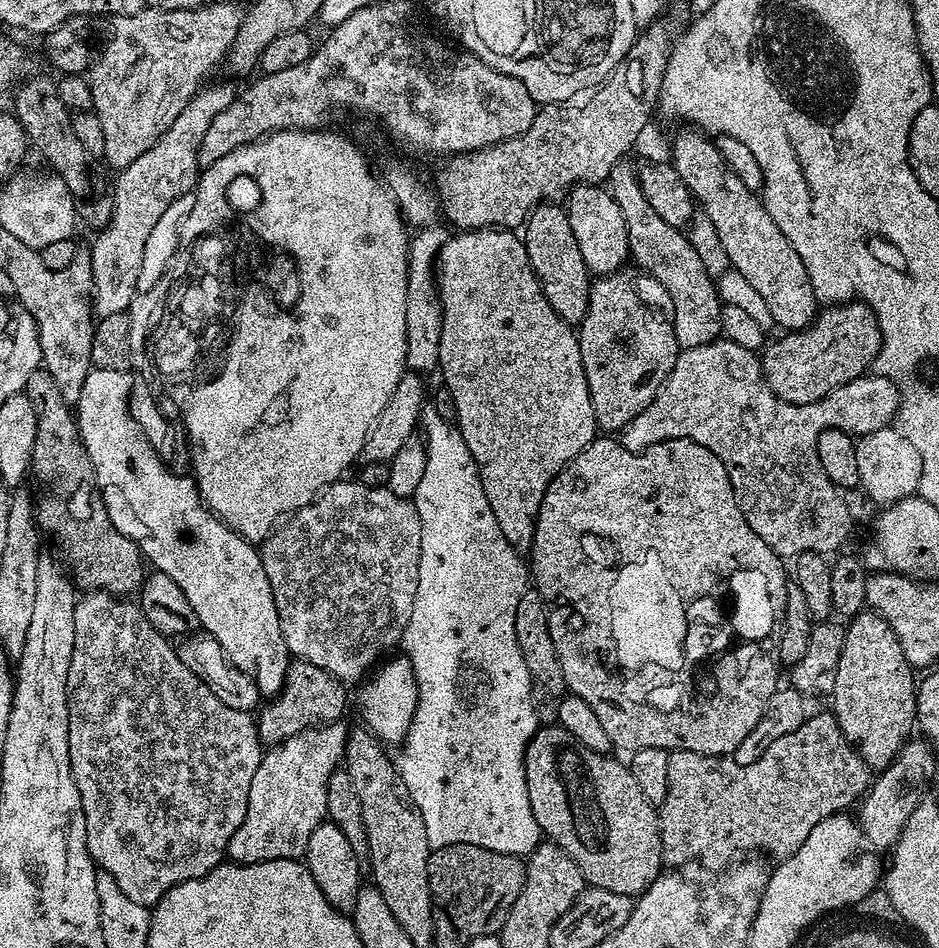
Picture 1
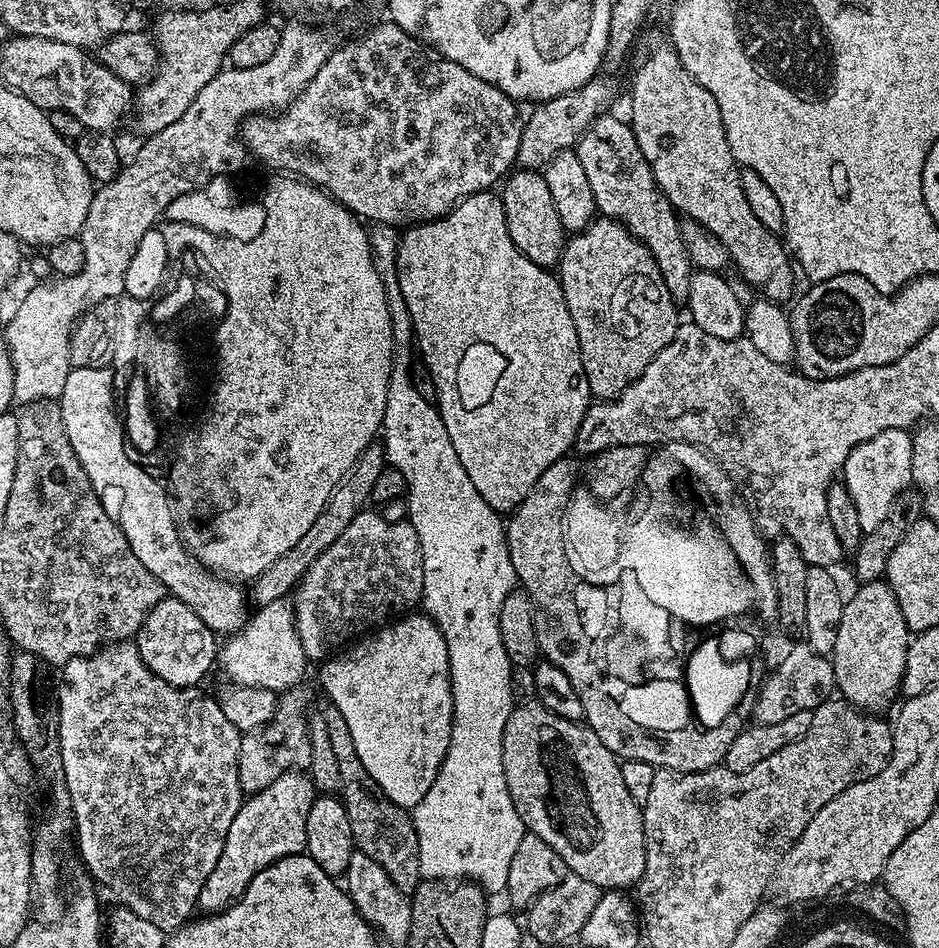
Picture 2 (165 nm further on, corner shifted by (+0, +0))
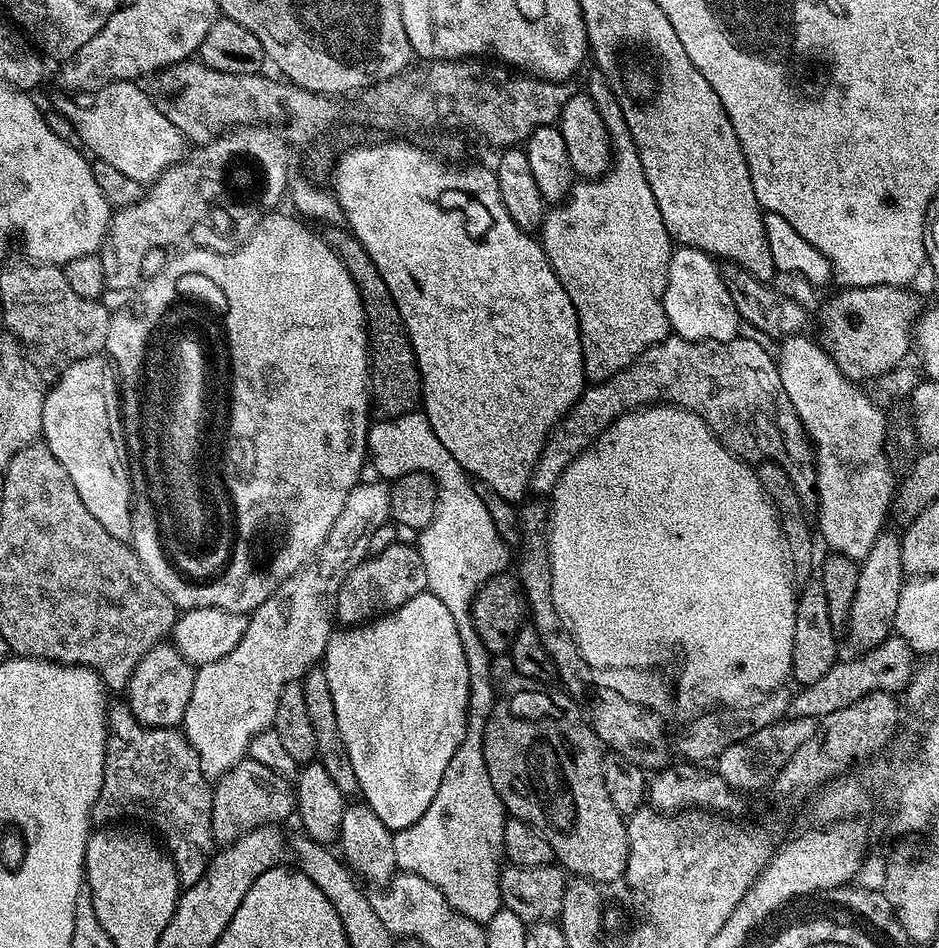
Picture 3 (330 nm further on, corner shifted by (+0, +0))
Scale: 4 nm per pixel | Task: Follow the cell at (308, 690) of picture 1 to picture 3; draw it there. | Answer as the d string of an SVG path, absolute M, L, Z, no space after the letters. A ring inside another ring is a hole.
M247 758L215 781L212 794L212 838L217 845L233 844L238 837L256 828L275 825L294 812L294 800L283 779L277 777L262 762Z

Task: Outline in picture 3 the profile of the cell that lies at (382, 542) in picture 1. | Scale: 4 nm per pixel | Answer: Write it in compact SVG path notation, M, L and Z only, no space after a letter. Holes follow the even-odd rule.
M397 542L377 556L369 555L342 582L336 595L334 616L341 625L359 626L379 616L398 610L410 598L426 591L426 566L422 566L420 549L411 543Z

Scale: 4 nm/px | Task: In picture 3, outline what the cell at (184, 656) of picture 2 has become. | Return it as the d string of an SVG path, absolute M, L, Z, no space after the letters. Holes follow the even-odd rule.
M161 642L138 662L126 689L126 703L134 718L146 728L176 728L183 725L186 702L194 690L196 668L171 643Z

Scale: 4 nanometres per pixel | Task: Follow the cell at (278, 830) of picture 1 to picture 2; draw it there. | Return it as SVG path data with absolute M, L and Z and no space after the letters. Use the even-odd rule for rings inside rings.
M300 770L282 774L274 778L266 790L251 793L238 814L234 814L230 834L226 834L222 854L218 854L218 866L214 866L198 894L199 911L204 914L223 912L242 898L252 879L266 870L266 866L287 856L301 855L306 849L306 818L317 795L312 777Z

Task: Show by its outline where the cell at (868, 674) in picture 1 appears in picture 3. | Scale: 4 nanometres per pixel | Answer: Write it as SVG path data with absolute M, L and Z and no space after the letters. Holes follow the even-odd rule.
M899 531L880 532L874 546L870 546L870 554L866 554L866 558L859 561L858 591L854 593L854 606L850 608L850 622L846 632L847 635L852 635L854 643L861 644L861 649L871 649L893 635L898 594L902 594L902 586L906 579L902 566L900 537Z

